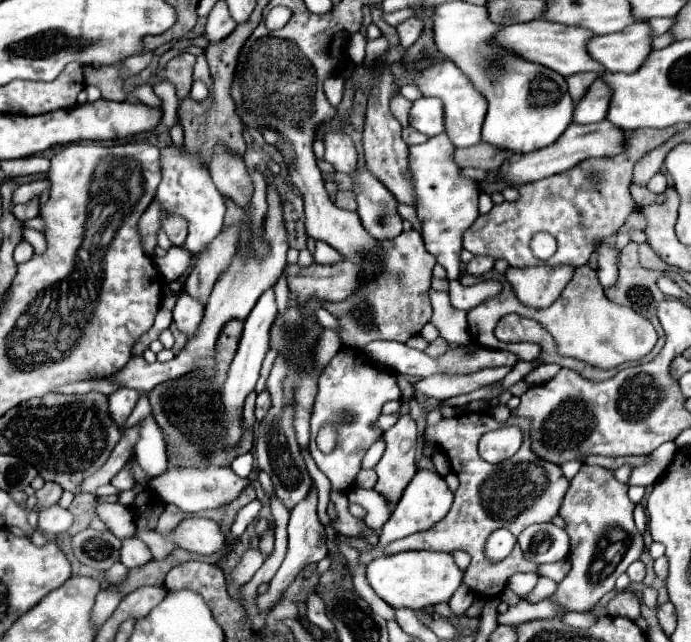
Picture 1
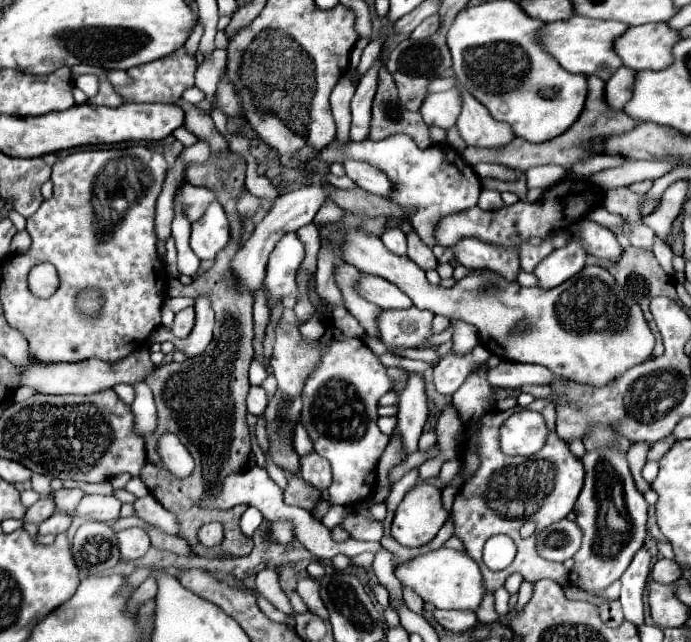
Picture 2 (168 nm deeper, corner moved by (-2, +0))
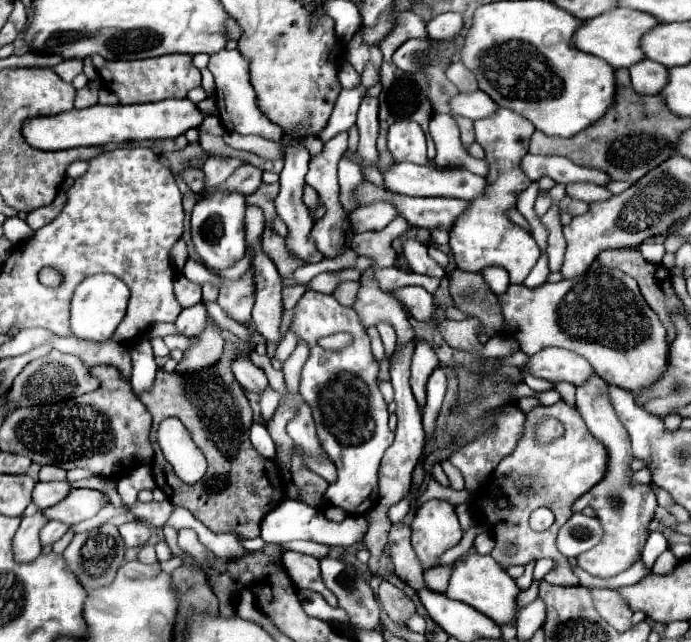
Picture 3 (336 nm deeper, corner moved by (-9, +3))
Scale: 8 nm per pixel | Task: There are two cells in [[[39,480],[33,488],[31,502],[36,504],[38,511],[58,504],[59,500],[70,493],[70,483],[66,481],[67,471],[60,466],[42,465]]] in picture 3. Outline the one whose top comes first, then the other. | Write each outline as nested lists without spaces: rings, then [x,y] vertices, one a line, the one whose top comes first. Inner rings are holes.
[[[42,465],[39,472],[39,481],[41,482],[66,481],[67,471],[60,466]]]
[[[38,480],[32,491],[31,502],[36,504],[38,511],[50,508],[70,493],[70,489],[70,483],[67,481],[41,482]]]

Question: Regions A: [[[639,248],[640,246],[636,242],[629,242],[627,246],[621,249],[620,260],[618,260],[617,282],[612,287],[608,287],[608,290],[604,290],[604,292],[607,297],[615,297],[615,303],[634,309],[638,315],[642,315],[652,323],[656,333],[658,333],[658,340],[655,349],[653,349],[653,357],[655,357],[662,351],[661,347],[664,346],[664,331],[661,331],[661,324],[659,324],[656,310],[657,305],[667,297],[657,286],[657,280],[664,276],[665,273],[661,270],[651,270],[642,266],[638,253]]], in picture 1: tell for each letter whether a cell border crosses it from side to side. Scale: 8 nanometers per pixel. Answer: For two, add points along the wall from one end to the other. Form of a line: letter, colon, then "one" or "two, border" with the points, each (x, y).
A: one

